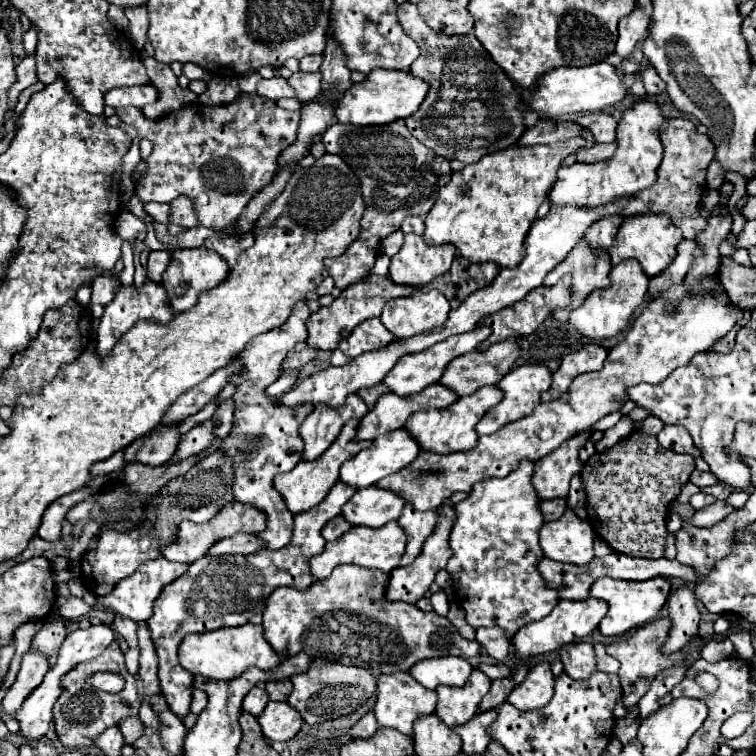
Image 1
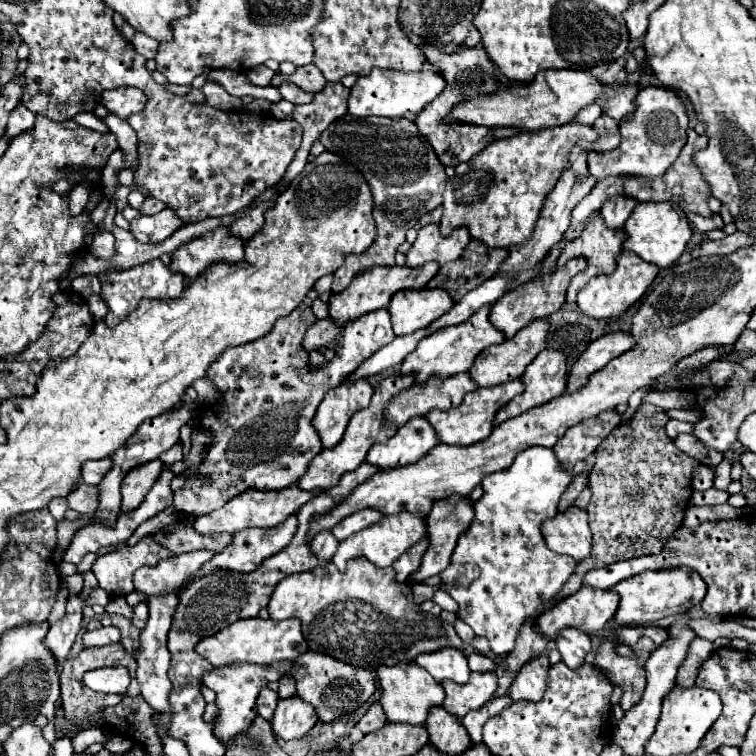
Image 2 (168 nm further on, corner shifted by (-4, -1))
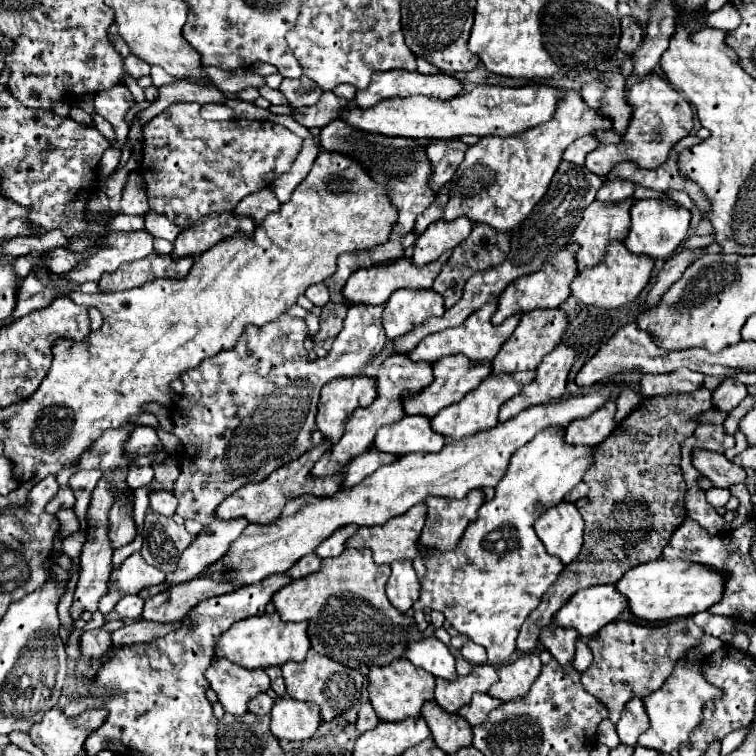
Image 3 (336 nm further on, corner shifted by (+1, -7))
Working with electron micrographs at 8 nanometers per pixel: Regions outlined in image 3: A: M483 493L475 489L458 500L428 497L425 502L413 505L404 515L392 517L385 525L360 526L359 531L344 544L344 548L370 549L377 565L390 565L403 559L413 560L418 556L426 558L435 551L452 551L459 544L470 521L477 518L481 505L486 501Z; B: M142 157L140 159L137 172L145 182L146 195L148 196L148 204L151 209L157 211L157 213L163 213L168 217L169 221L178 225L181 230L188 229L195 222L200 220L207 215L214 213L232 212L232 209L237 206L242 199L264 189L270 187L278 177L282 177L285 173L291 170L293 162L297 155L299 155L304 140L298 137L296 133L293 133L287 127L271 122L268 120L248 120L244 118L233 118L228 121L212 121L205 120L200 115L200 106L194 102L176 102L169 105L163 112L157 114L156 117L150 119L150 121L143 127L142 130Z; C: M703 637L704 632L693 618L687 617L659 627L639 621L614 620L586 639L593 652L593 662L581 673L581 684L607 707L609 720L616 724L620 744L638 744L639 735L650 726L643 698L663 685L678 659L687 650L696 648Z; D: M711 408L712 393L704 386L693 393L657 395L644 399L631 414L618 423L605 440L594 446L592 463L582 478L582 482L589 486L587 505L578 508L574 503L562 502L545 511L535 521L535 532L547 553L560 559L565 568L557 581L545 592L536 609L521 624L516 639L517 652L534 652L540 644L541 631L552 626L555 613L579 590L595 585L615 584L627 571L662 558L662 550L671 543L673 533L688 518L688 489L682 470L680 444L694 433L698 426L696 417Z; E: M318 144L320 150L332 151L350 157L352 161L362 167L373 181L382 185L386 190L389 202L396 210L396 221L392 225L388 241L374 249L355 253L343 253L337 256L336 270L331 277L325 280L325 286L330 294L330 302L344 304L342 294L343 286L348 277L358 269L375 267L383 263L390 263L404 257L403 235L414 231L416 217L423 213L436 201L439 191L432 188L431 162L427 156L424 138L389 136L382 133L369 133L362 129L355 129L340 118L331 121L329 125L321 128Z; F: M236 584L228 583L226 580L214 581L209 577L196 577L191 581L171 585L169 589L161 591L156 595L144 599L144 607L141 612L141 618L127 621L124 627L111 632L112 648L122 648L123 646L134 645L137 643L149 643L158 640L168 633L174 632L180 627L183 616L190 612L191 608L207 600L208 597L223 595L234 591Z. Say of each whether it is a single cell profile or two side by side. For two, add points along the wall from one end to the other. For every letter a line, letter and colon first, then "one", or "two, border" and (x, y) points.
A: two, border (425, 502), (426, 515), (417, 542), (420, 555)
B: one
C: two, border (642, 698), (631, 698), (620, 711), (616, 723)
D: two, border (578, 508), (584, 524), (582, 546), (576, 557), (565, 565)
E: one
F: two, border (141, 618), (162, 622), (178, 621), (180, 623)

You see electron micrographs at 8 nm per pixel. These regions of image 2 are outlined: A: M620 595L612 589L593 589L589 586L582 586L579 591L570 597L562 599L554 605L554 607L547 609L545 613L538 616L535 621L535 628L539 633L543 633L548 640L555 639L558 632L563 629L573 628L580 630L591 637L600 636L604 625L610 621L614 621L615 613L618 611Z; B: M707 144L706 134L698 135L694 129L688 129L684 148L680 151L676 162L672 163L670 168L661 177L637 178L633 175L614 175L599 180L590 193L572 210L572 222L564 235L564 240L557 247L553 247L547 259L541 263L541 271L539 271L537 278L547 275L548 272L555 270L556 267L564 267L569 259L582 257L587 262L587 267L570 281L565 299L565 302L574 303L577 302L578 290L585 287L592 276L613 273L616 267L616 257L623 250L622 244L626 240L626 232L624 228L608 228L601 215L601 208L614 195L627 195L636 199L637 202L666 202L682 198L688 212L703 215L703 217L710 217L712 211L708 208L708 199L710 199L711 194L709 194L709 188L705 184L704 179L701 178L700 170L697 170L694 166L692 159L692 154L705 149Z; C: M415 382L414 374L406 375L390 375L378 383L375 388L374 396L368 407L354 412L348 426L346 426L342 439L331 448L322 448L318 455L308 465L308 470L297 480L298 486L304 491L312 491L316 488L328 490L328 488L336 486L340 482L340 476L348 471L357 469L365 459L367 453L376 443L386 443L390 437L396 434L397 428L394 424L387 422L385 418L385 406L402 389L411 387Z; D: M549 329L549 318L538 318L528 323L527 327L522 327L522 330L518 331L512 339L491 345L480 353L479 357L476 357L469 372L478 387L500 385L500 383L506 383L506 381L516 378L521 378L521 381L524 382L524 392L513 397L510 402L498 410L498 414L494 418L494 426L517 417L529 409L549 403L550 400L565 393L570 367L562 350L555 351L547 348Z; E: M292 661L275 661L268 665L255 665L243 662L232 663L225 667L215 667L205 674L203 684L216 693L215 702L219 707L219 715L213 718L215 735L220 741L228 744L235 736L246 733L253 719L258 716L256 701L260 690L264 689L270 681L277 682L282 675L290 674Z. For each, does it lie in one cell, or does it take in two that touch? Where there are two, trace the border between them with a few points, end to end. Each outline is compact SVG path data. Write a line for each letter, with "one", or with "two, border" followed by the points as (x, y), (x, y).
A: one
B: two, border (600, 210), (591, 214), (580, 232), (561, 249), (556, 266)
C: one
D: two, border (547, 348), (544, 348), (527, 365), (521, 377)
E: one

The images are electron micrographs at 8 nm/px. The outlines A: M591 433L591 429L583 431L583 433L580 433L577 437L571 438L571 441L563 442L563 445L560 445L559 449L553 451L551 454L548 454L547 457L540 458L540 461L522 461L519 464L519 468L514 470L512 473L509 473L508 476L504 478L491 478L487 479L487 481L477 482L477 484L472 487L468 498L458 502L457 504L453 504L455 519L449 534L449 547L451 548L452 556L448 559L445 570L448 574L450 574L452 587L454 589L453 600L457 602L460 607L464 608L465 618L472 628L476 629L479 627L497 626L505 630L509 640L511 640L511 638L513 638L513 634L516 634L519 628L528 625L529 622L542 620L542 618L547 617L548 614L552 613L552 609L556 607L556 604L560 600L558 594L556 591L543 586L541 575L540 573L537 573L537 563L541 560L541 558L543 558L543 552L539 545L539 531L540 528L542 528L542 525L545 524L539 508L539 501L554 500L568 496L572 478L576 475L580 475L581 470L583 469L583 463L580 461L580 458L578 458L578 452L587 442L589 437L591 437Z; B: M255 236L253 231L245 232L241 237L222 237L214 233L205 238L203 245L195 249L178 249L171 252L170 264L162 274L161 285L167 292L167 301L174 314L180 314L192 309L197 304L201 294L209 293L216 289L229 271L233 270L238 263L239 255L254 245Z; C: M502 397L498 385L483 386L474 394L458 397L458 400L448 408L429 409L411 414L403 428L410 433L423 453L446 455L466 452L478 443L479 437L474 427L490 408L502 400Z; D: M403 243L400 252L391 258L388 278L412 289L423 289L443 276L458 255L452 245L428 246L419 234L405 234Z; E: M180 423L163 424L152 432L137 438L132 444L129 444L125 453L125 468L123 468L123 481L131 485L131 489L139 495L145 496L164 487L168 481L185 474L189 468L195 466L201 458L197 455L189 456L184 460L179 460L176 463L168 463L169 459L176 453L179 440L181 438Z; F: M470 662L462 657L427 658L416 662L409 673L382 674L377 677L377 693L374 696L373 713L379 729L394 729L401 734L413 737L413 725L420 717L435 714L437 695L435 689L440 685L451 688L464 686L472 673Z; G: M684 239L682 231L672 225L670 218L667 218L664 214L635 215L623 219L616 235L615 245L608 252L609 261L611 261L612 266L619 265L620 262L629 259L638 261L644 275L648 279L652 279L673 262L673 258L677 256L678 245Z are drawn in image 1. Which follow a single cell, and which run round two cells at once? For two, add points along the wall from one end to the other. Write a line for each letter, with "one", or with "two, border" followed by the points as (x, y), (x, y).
A: two, border (533, 462), (530, 480), (539, 500)
B: two, border (202, 245), (215, 251), (224, 261), (228, 271)
C: one
D: one
E: two, border (167, 462), (164, 461), (157, 465), (150, 465), (134, 460), (125, 463)
F: two, border (409, 673), (425, 688), (434, 690)
G: one

